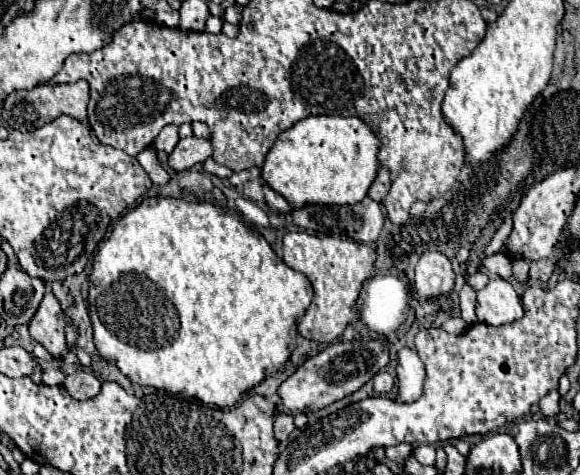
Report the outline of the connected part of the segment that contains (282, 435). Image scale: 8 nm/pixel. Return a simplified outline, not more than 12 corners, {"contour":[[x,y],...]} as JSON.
{"contour":[[275,417],[275,439],[285,441],[295,429],[293,417]]}

